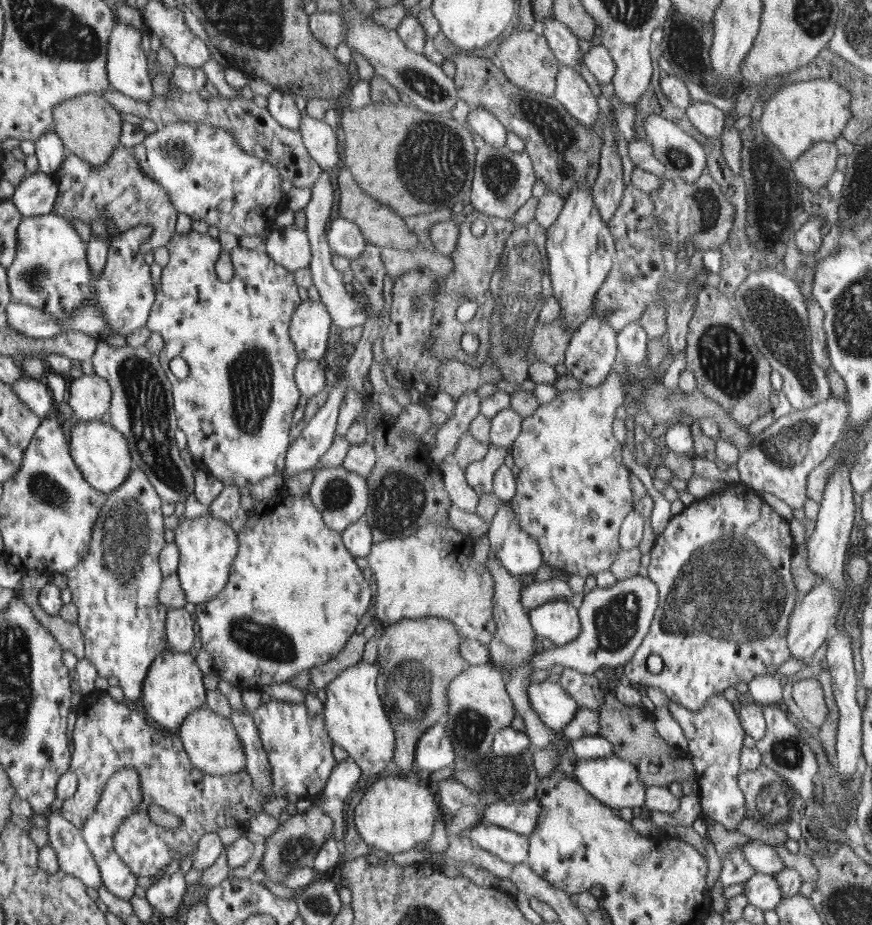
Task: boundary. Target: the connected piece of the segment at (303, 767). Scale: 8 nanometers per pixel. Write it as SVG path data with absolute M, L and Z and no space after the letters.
M263 698L251 714L259 738L263 743L268 763L272 767L272 790L275 797L296 794L299 798L313 799L321 794L326 780L336 766L332 758L332 740L325 729L324 713L312 714L305 703L282 699Z

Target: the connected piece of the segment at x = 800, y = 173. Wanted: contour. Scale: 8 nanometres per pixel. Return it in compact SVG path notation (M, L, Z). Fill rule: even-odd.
M822 141L814 143L788 166L792 166L802 188L805 184L810 190L817 191L822 186L826 186L836 170L838 155L839 152L834 142Z

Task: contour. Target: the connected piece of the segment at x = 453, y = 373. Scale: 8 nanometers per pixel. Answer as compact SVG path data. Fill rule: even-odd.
M458 359L442 360L440 391L458 401L466 392L476 391L483 382L497 383L501 379L499 369L471 366Z

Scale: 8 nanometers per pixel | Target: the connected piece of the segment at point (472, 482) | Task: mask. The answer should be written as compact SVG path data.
M491 445L489 453L481 461L470 463L465 468L465 479L478 495L492 492L493 476L498 467L504 464L504 458L511 448L498 448Z

